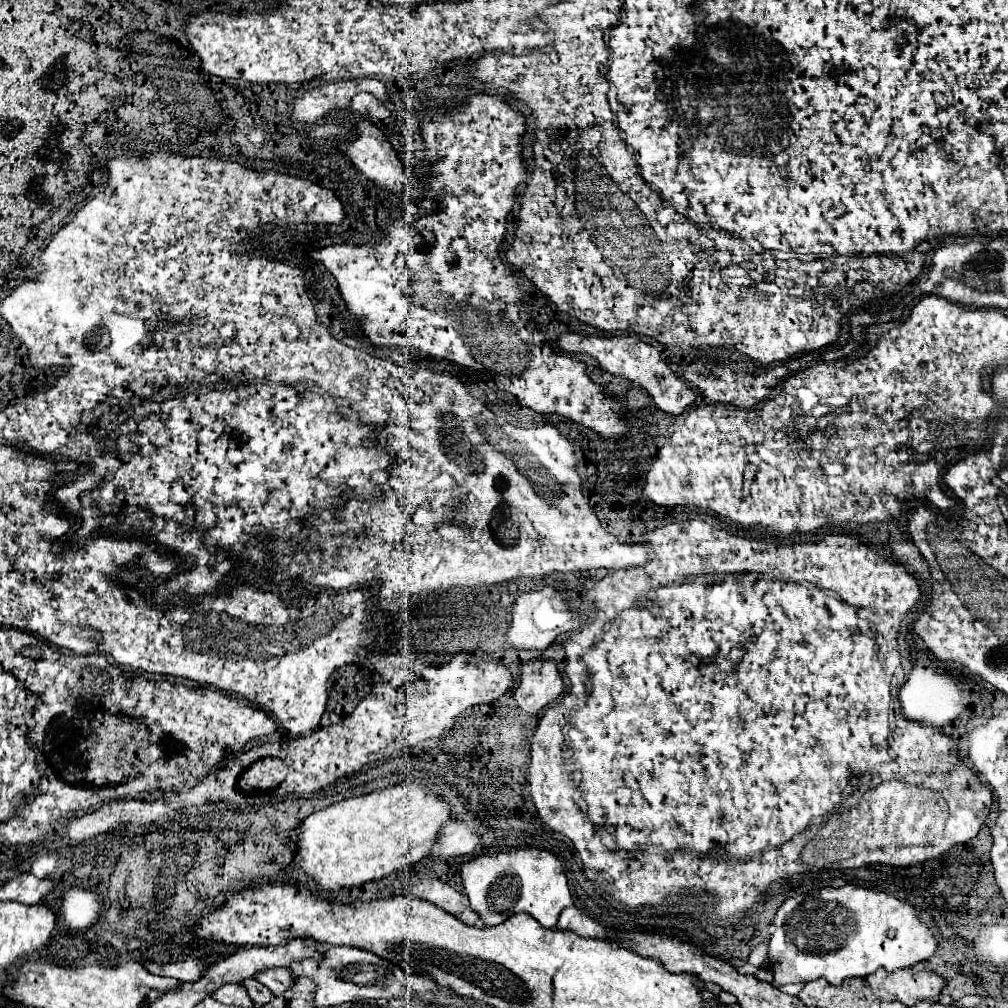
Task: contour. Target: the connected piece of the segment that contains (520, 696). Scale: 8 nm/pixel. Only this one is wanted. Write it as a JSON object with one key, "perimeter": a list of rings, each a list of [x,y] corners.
{"perimeter":[[[531,660],[521,670],[521,682],[515,690],[515,702],[525,714],[539,714],[549,702],[565,690],[563,678],[551,660]]]}

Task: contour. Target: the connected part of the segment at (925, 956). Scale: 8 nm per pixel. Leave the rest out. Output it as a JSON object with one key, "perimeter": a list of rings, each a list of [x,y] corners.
{"perimeter":[[[847,884],[843,888],[821,888],[785,900],[773,918],[769,966],[775,988],[817,978],[825,978],[837,986],[845,978],[873,974],[879,966],[895,972],[925,962],[933,956],[935,948],[935,936],[919,922],[913,906],[889,894]]]}

